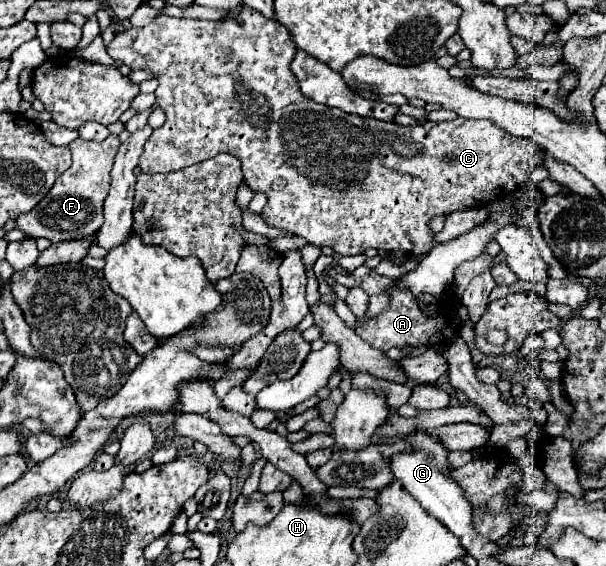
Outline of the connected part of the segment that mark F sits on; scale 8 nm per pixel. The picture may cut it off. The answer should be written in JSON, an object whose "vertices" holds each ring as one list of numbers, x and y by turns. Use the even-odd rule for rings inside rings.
{"vertices":[[110,135,106,141,84,141,76,139,68,147,72,151,72,167,64,171,50,193,28,213,22,213,16,219,16,227,24,231,28,237,46,237,52,243,68,241,68,239,82,239,88,235,94,235,104,217,102,217,102,203,108,195,110,185,110,169,114,163,114,155,120,141,118,135]]}

